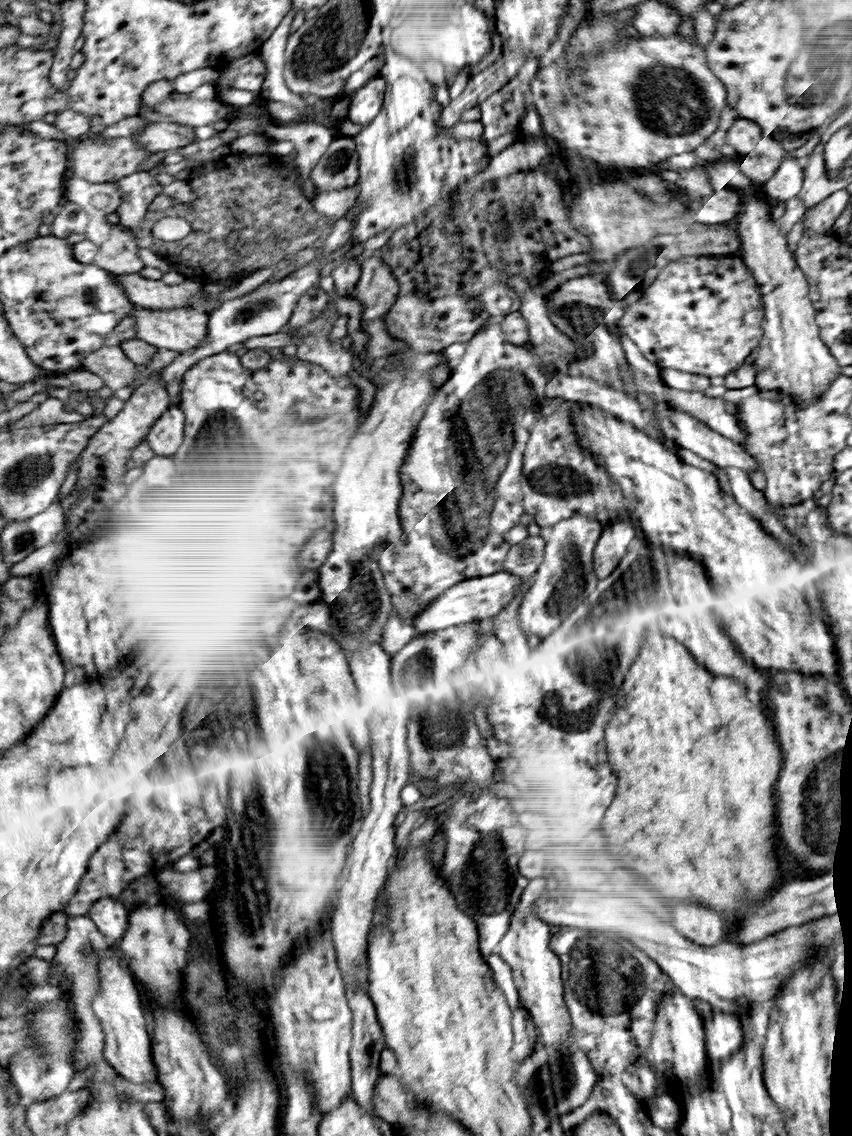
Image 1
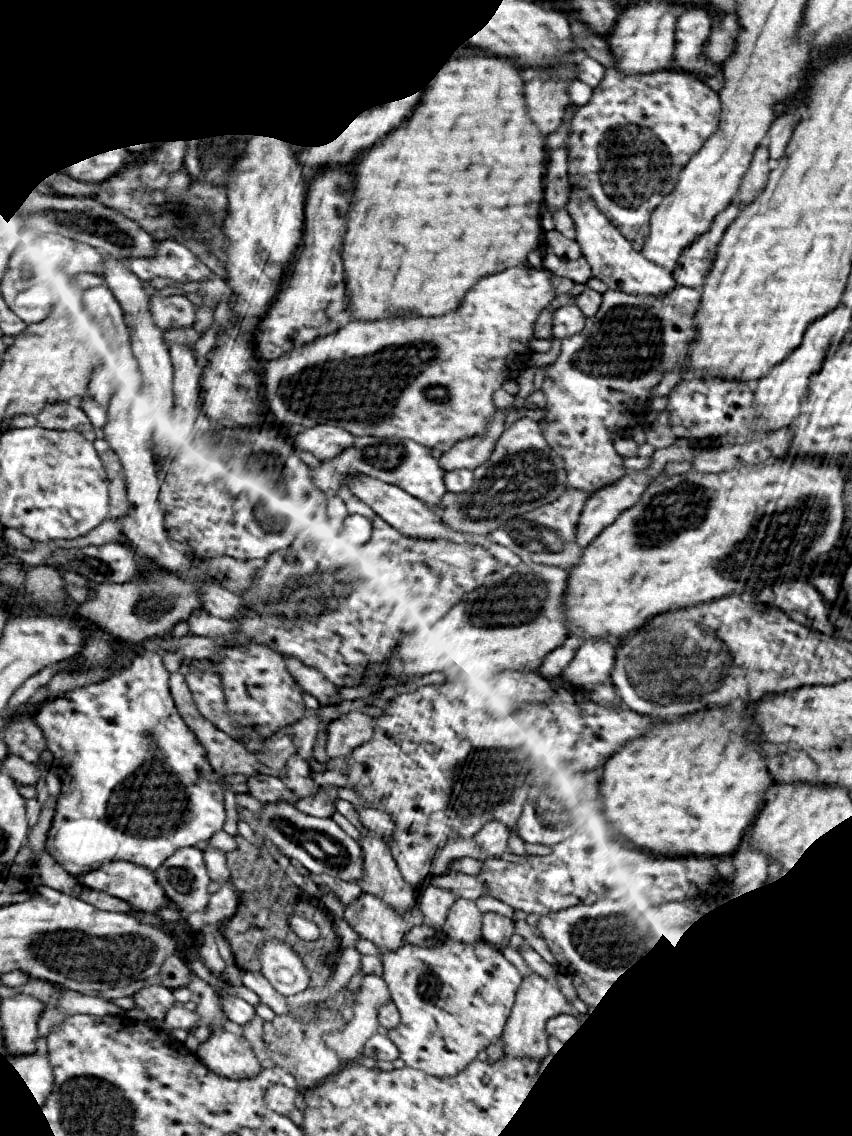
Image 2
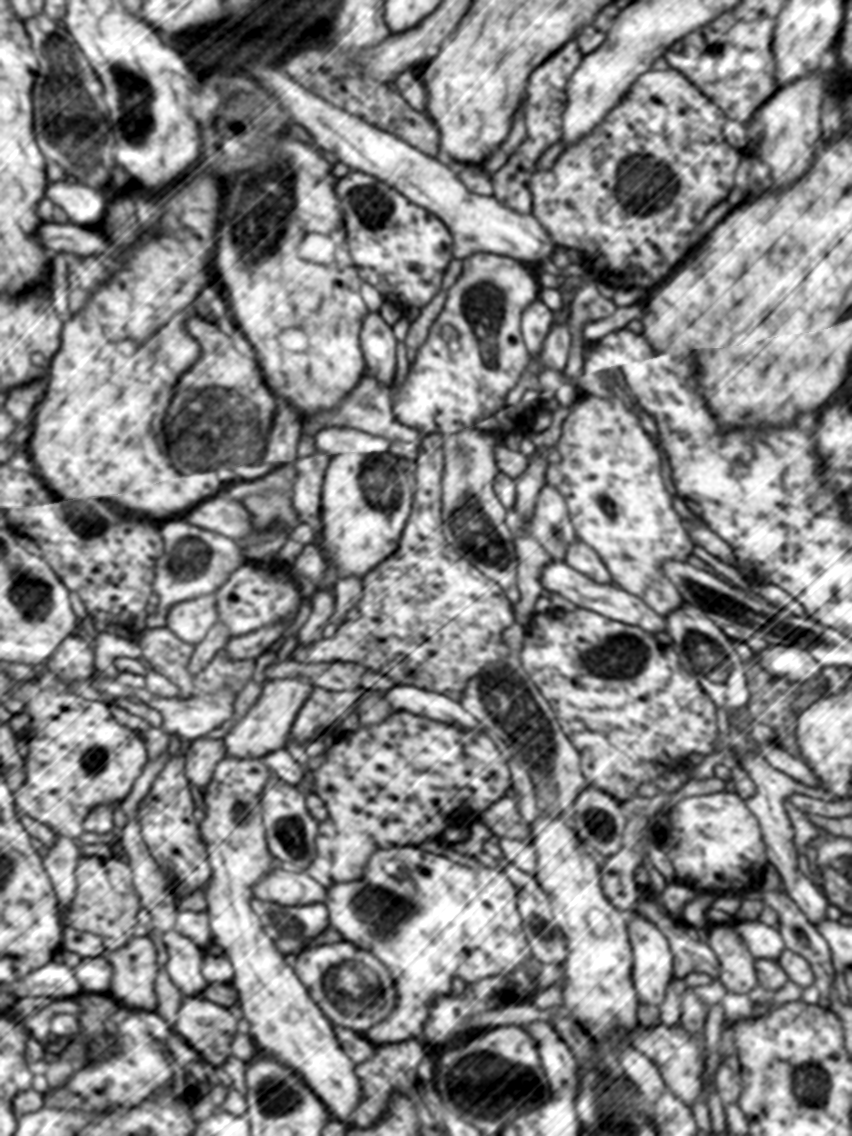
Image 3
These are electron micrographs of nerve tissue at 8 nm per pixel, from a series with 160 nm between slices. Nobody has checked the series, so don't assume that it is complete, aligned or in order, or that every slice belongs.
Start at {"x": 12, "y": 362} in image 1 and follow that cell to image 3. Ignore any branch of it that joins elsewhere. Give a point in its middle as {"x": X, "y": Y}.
{"x": 74, "y": 659}

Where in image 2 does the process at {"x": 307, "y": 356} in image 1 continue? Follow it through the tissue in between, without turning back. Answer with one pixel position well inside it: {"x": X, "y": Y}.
{"x": 346, "y": 733}

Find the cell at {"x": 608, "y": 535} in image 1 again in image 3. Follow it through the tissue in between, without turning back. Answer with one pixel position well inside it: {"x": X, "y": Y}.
{"x": 580, "y": 557}

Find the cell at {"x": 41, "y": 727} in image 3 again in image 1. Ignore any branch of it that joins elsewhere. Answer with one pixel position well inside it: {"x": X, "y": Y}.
{"x": 61, "y": 309}

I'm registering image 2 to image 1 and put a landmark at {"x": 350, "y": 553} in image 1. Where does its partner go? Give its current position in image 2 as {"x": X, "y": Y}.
{"x": 481, "y": 651}

